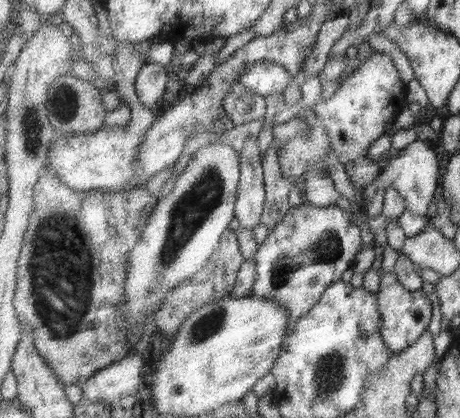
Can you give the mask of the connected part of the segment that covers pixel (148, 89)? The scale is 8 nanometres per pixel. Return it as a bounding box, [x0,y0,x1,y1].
[136,62,169,109]

